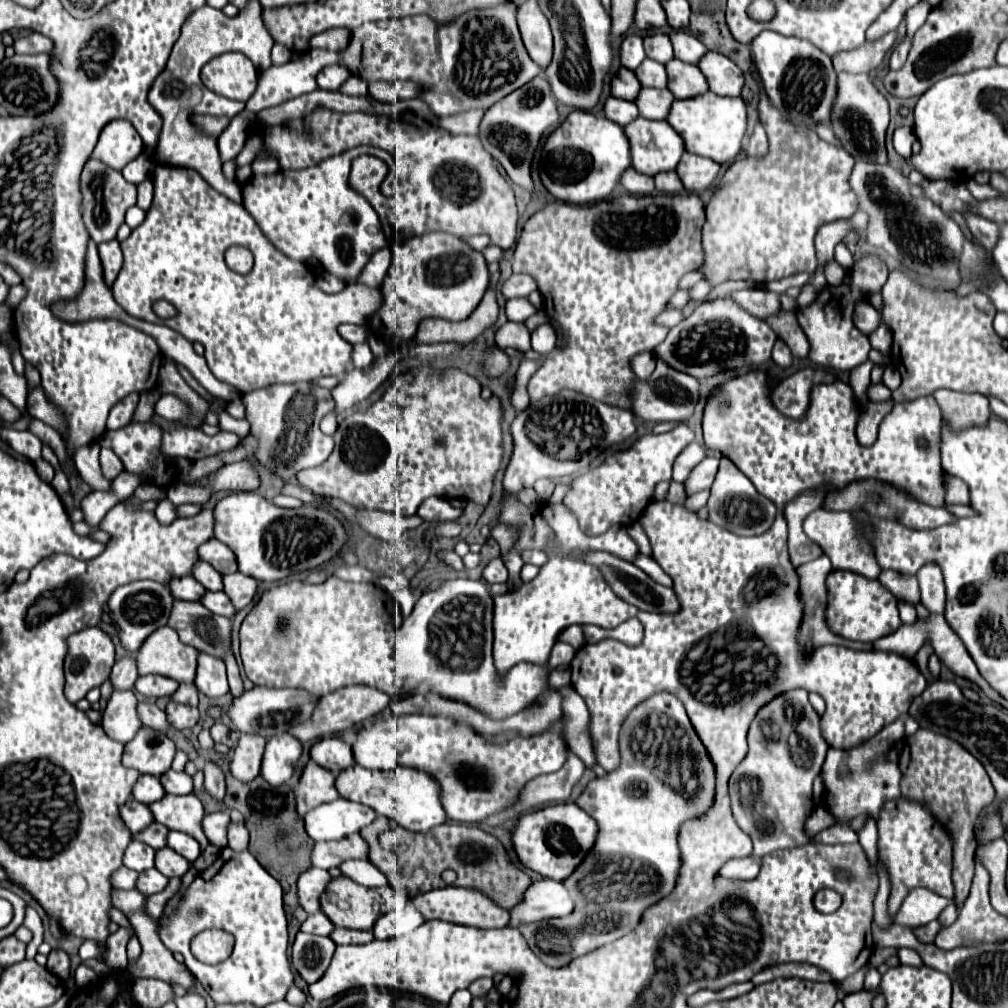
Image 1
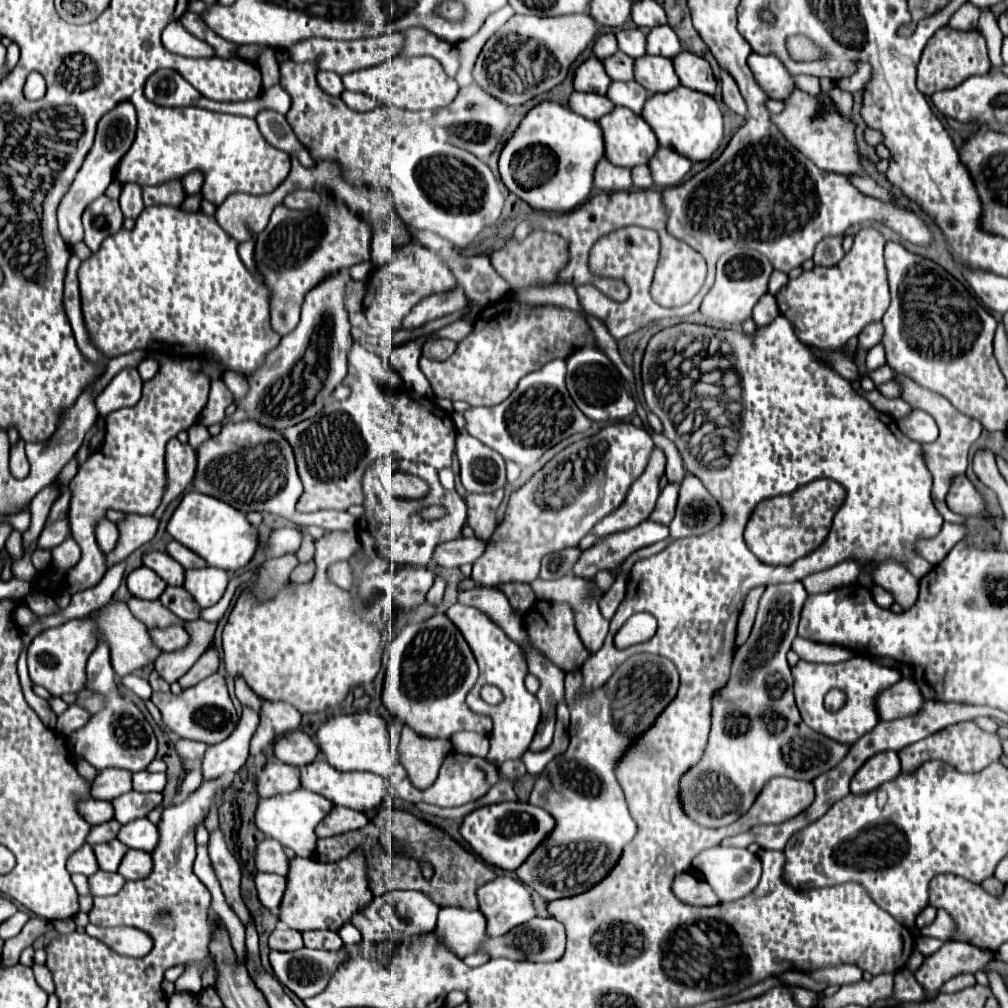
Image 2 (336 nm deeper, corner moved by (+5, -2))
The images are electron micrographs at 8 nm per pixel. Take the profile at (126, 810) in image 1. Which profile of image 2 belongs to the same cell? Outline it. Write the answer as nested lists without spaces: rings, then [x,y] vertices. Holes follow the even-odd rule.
[[[100,799],[82,801],[82,805],[78,805],[78,811],[82,813],[82,817],[86,817],[86,821],[90,825],[100,825],[100,823],[106,823],[114,817],[112,803],[110,801],[100,801]]]

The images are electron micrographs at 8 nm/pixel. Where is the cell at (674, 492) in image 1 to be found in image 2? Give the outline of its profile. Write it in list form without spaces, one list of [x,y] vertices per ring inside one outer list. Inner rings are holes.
[[[654,447],[654,453],[650,453],[648,467],[642,473],[642,477],[632,485],[626,503],[614,513],[610,513],[606,519],[602,519],[598,525],[594,525],[590,533],[602,537],[602,535],[630,529],[646,521],[646,517],[652,513],[656,499],[660,495],[660,487],[658,487],[662,477],[660,467],[666,467],[666,455],[660,447]]]

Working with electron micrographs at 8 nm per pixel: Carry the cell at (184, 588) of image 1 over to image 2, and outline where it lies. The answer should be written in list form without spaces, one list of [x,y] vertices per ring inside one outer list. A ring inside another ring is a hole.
[[[148,567],[134,569],[126,579],[128,591],[138,599],[158,599],[166,589],[166,583]]]

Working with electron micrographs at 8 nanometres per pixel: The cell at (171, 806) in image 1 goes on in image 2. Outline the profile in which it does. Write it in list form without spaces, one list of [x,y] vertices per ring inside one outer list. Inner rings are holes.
[[[138,791],[124,793],[122,797],[116,797],[112,801],[114,819],[122,825],[130,823],[134,819],[146,817],[160,803],[162,803],[162,793],[138,793]]]

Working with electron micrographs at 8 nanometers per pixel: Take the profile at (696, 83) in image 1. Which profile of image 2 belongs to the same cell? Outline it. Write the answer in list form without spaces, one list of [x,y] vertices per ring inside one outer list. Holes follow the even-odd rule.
[[[642,55],[634,61],[634,81],[640,83],[650,95],[666,93],[680,85],[672,59],[658,55]]]

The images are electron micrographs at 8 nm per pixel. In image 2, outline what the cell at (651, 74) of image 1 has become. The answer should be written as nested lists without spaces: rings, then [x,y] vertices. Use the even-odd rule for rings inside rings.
[[[618,51],[618,53],[614,53],[614,57],[608,57],[606,61],[602,61],[602,65],[612,81],[632,81],[634,79],[634,71],[632,71],[634,59],[622,51]]]

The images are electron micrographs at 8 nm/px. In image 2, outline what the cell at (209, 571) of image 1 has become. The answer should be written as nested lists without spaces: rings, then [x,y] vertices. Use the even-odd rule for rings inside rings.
[[[150,551],[142,557],[142,563],[150,567],[158,577],[164,579],[166,585],[182,585],[184,581],[184,569],[178,561],[168,557],[166,553],[160,551]]]

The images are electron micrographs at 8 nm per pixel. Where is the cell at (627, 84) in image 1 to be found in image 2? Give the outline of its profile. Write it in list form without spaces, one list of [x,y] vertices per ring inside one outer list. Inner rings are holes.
[[[596,57],[586,59],[574,73],[574,91],[592,91],[598,95],[606,95],[608,85],[610,77],[606,77],[606,71]]]

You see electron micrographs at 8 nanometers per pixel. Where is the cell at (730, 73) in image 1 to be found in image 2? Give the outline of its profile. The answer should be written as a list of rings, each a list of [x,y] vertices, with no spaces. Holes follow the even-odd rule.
[[[682,51],[682,53],[678,53],[678,57],[672,59],[672,63],[674,63],[674,71],[678,73],[682,85],[686,85],[694,91],[700,91],[700,93],[714,95],[716,79],[712,75],[710,63],[704,57]]]

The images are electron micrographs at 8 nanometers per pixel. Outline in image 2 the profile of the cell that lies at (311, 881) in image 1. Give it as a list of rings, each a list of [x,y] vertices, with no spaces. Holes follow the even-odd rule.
[[[258,873],[254,877],[258,899],[266,909],[270,909],[274,915],[278,915],[278,907],[286,889],[286,879],[280,875],[270,875],[270,873]]]

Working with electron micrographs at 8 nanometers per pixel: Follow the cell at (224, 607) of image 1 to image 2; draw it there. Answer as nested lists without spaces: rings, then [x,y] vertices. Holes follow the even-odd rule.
[[[166,587],[160,601],[166,609],[170,609],[176,617],[184,621],[194,621],[200,617],[200,607],[190,597],[190,593],[186,593],[184,587]]]

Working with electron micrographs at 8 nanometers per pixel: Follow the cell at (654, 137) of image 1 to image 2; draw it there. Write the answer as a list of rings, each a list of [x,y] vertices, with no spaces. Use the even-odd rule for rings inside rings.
[[[614,107],[614,113],[598,119],[606,141],[606,159],[618,167],[636,167],[648,163],[658,149],[658,139],[650,125],[626,107]]]

